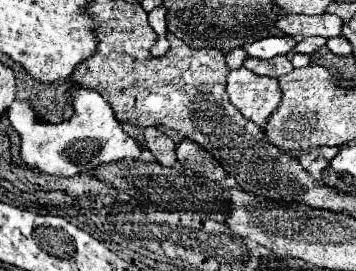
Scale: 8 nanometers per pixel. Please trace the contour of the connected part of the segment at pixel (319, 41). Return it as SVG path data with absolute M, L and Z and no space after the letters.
M305 37L301 43L297 43L297 47L293 47L293 53L313 53L313 51L317 51L319 47L323 47L327 43L327 39L323 39L323 37Z

